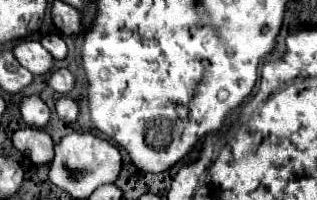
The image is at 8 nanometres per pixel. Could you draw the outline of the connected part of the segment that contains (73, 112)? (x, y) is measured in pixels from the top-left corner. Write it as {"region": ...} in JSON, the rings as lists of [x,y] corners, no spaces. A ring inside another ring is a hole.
{"region":[[[61,96],[61,98],[57,98],[57,102],[55,102],[55,112],[57,112],[57,116],[59,116],[63,122],[71,124],[71,122],[75,122],[77,116],[79,116],[79,106],[77,106],[71,98]]]}

